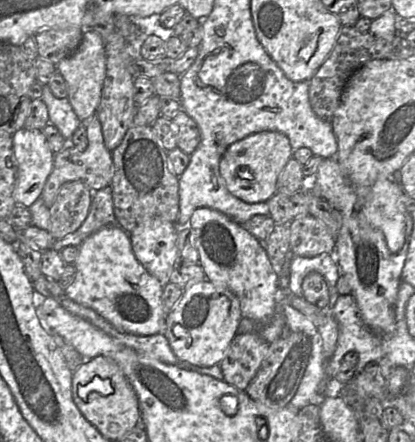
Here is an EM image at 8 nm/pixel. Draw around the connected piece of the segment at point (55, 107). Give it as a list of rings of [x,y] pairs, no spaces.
[[[42,84],[42,91],[41,100],[48,109],[49,124],[55,126],[60,134],[70,141],[75,130],[82,124],[81,121],[73,111],[68,98],[56,98],[46,84]]]

